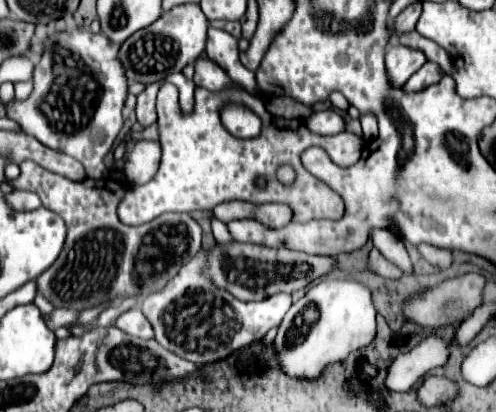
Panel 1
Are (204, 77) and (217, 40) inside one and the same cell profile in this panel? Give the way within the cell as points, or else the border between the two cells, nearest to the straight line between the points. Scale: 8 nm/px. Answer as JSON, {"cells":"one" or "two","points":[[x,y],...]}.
{"cells":"two","points":[[207,58],[210,58],[214,63],[222,67],[234,85]]}

